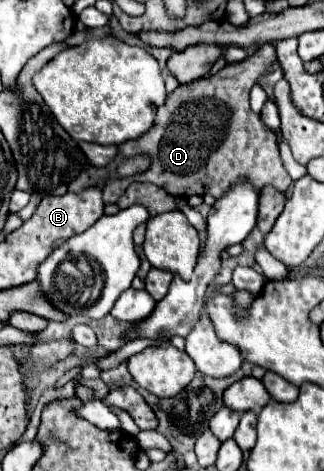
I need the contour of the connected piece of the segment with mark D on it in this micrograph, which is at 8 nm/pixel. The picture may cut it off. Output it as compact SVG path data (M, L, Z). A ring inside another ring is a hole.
M266 43L256 49L254 55L244 61L228 63L216 75L202 77L194 83L180 85L172 95L166 97L166 103L158 109L154 125L134 141L126 141L118 147L116 159L102 167L90 171L90 175L78 175L74 183L68 185L68 191L80 193L88 187L96 187L98 179L102 183L104 205L116 203L126 187L134 181L148 181L170 195L190 197L190 195L212 195L216 199L224 197L230 187L242 179L246 179L258 191L262 187L274 187L278 191L286 191L292 183L290 175L282 167L276 135L270 135L266 127L262 127L260 115L250 109L248 93L258 83L258 79L270 71L276 61L274 43ZM136 155L148 155L150 167L132 177L114 177L116 169Z

